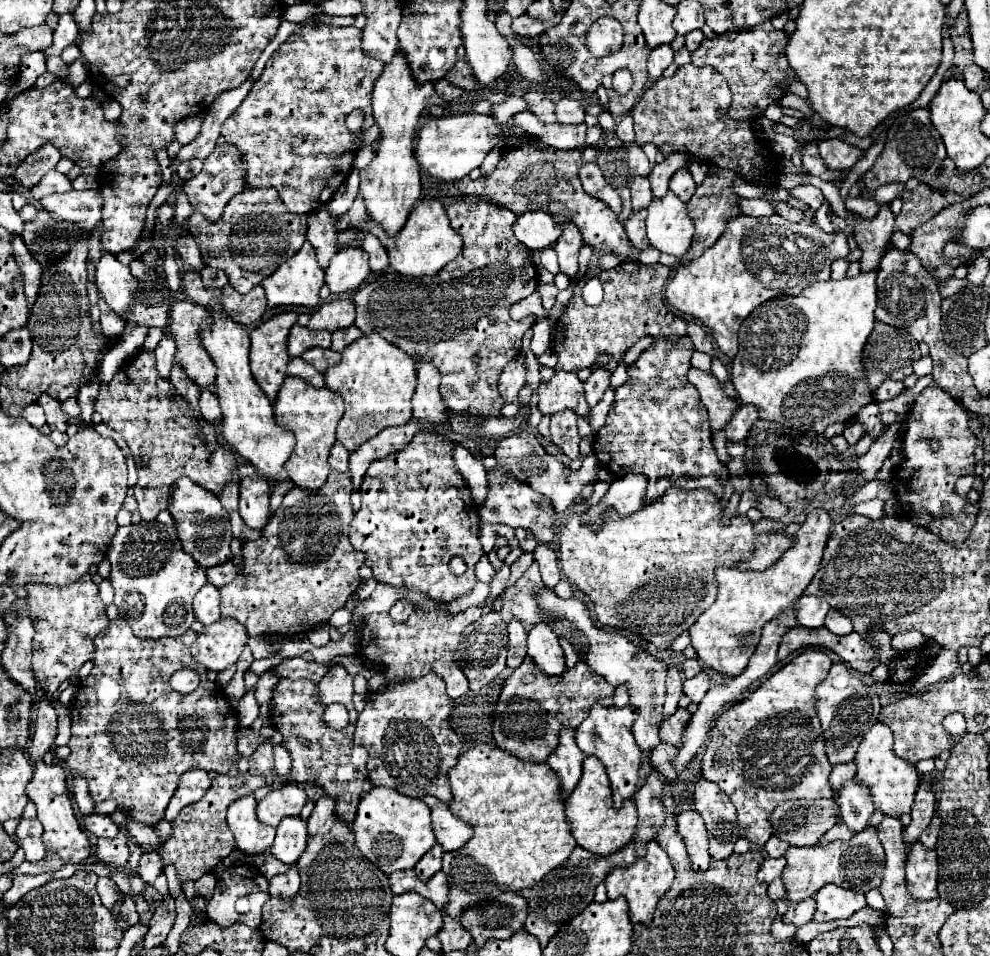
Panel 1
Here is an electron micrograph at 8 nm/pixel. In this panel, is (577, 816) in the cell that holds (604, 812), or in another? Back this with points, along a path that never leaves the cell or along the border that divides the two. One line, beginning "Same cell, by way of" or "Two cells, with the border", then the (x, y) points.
Same cell, by way of (591, 818)

